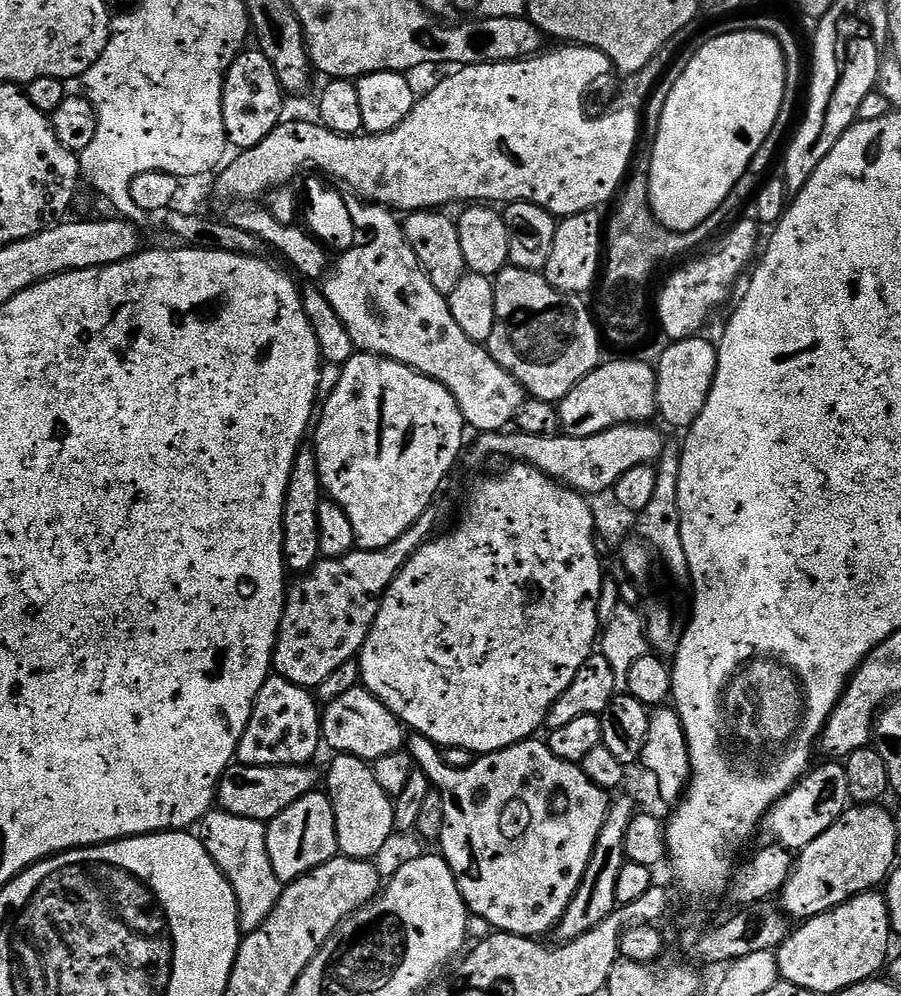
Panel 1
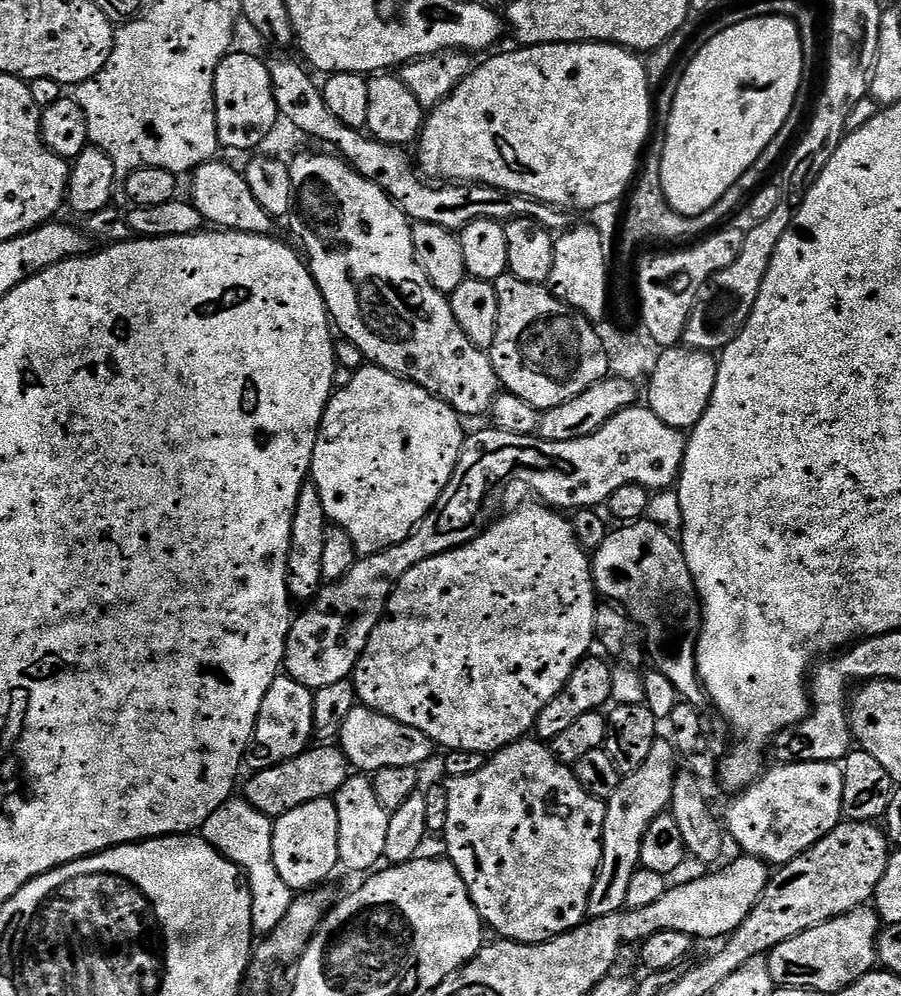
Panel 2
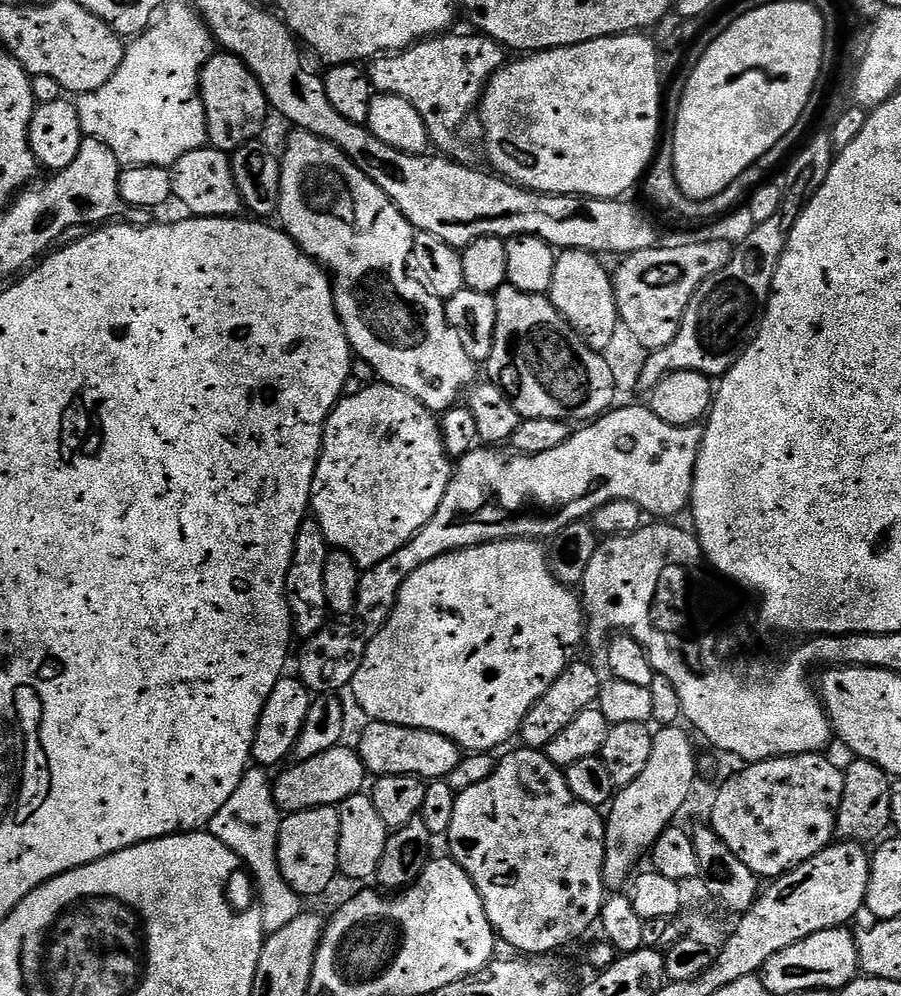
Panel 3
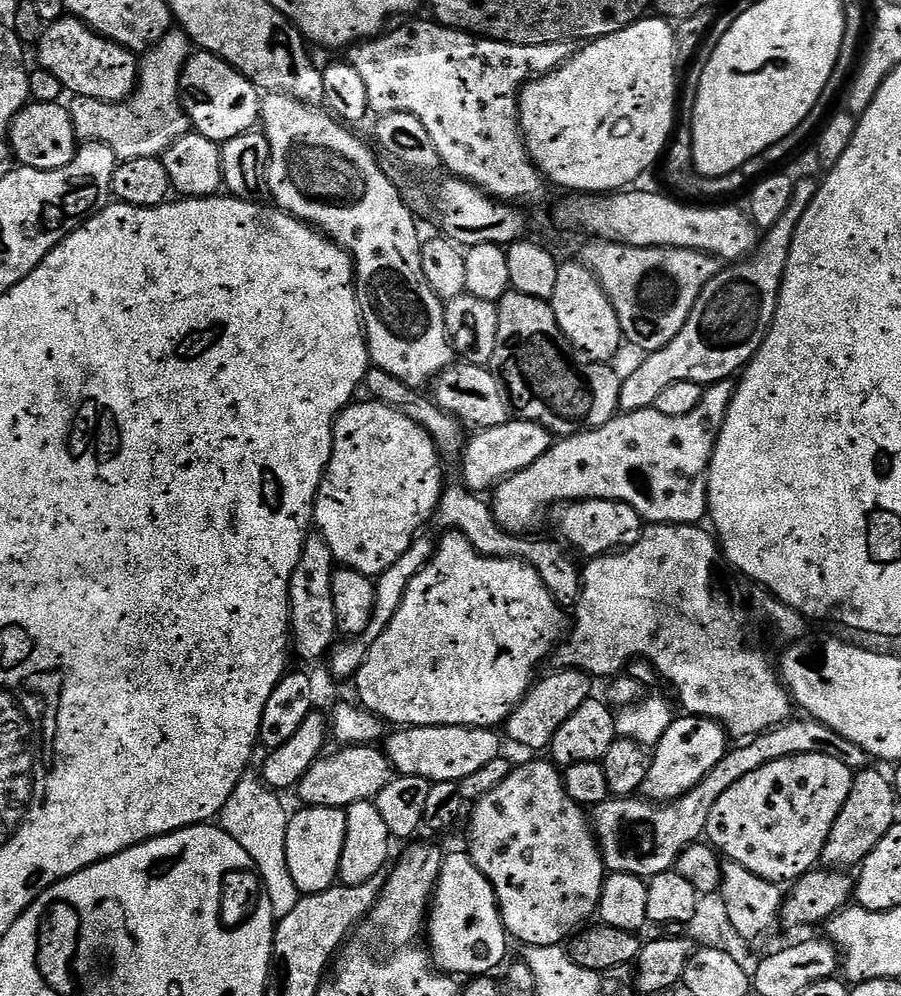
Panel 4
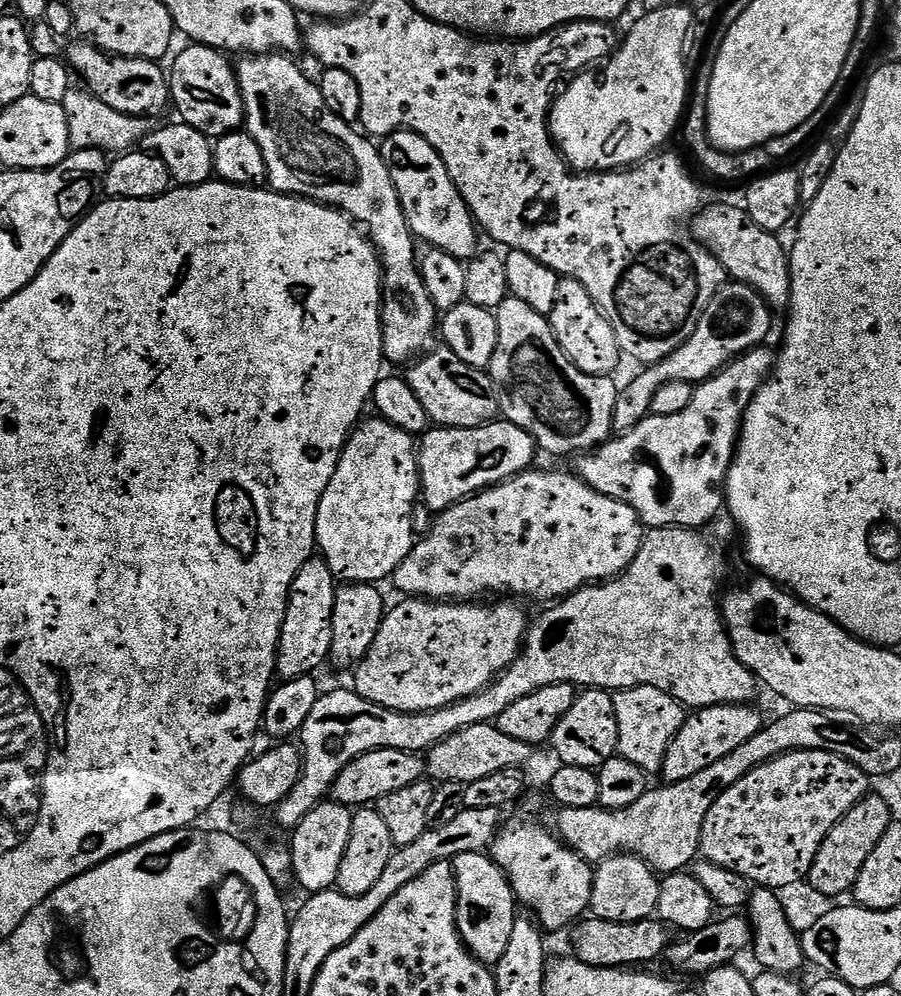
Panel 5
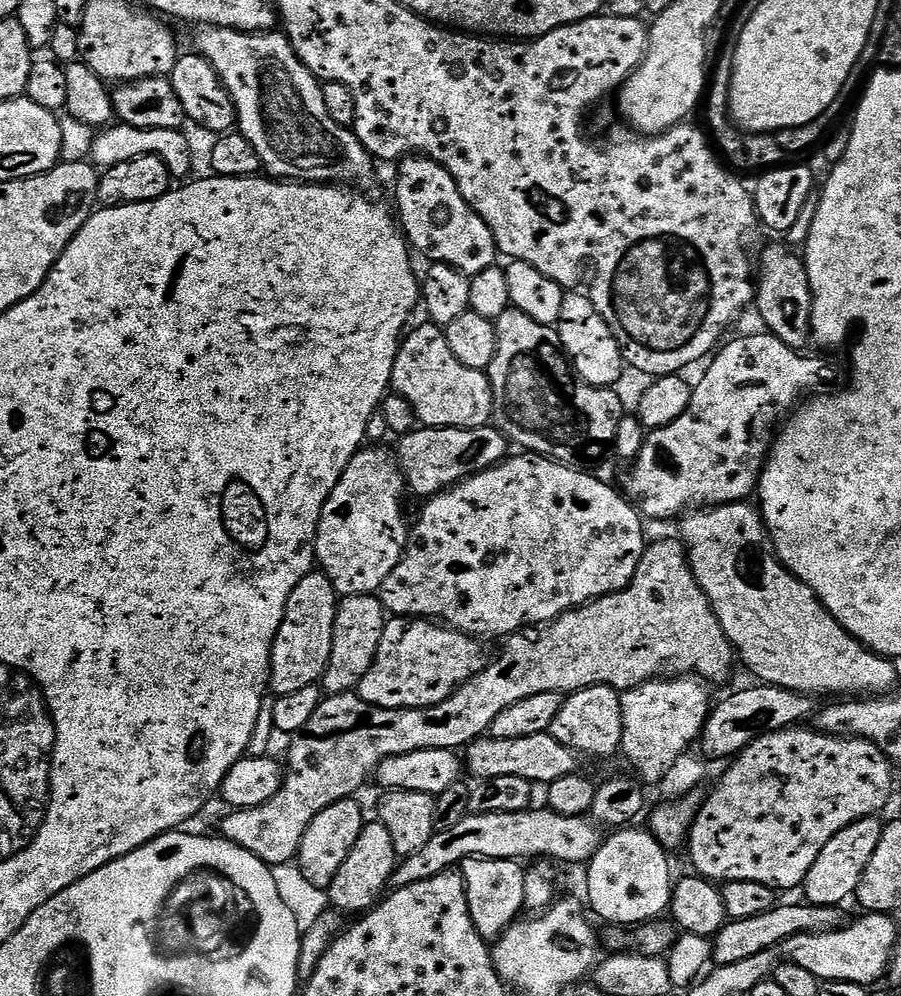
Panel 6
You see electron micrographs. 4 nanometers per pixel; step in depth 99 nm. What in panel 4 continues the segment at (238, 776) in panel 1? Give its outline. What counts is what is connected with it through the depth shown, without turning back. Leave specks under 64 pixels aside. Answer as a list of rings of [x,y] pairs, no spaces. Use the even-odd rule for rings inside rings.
[[[354,744],[341,747],[340,752],[329,751],[306,770],[300,779],[298,793],[300,804],[309,808],[343,808],[347,809],[354,802],[375,801],[377,794],[386,790],[392,780],[394,769],[386,753],[376,746]]]

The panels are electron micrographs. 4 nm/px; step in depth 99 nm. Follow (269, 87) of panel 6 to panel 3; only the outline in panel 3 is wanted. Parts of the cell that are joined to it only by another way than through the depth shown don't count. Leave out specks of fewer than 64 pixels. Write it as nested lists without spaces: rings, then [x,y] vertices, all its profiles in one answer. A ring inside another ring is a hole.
[[[299,130],[293,131],[293,136],[289,138],[288,145],[285,146],[284,152],[282,151],[282,155],[280,156],[280,211],[278,213],[278,224],[279,227],[283,228],[285,232],[287,232],[288,236],[291,237],[293,241],[300,247],[300,249],[307,254],[310,259],[315,260],[317,264],[323,266],[332,282],[332,293],[336,296],[336,312],[340,315],[340,321],[342,322],[344,329],[346,330],[346,334],[348,335],[348,340],[350,343],[352,343],[352,350],[353,353],[359,359],[365,360],[366,362],[370,362],[374,370],[376,371],[377,377],[383,383],[389,384],[390,386],[394,386],[395,388],[401,388],[402,391],[404,391],[406,394],[410,394],[414,398],[418,398],[418,402],[422,402],[429,408],[429,410],[432,411],[434,414],[443,414],[448,411],[450,408],[457,407],[458,401],[456,400],[465,395],[473,387],[474,381],[477,379],[476,376],[476,368],[478,368],[477,361],[474,361],[470,358],[470,354],[466,354],[466,346],[462,346],[462,338],[458,338],[458,334],[452,329],[450,326],[450,322],[446,318],[446,314],[444,313],[444,305],[445,301],[441,300],[440,297],[435,296],[431,290],[431,288],[428,287],[427,283],[419,275],[413,274],[411,276],[410,273],[408,273],[408,264],[410,268],[410,261],[412,260],[412,247],[414,246],[414,238],[416,237],[416,229],[412,227],[412,224],[404,215],[402,214],[402,210],[398,210],[398,206],[395,204],[394,201],[392,201],[389,196],[387,196],[380,188],[377,186],[377,184],[368,177],[366,173],[363,172],[362,169],[356,165],[348,157],[348,155],[343,152],[342,149],[340,149],[338,146],[334,146],[330,143],[328,140],[323,140],[322,138],[318,138],[314,134],[310,134],[309,132],[301,132]]]

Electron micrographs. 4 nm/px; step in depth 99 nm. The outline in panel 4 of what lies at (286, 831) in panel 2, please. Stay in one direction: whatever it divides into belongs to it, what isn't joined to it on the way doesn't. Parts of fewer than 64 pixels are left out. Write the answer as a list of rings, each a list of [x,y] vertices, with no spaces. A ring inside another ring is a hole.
[[[309,808],[291,813],[286,830],[286,866],[294,877],[294,886],[306,896],[325,892],[340,875],[342,846],[346,842],[346,811],[343,808]]]

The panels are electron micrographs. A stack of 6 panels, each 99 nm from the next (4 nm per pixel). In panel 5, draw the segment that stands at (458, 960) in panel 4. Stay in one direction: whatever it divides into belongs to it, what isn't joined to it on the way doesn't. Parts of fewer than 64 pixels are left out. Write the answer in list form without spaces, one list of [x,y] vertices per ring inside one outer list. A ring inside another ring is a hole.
[[[484,852],[458,854],[454,861],[456,870],[456,925],[460,941],[473,958],[494,966],[506,954],[510,934],[518,915],[518,901],[503,870]]]

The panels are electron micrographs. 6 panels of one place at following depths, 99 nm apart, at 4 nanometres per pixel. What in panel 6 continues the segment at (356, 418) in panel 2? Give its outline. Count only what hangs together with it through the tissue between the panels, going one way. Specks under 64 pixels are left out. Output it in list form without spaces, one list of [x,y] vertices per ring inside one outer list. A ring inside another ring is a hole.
[[[365,446],[354,458],[350,458],[342,478],[338,478],[338,486],[334,486],[330,498],[326,498],[316,531],[316,564],[319,571],[330,578],[337,597],[371,596],[379,593],[386,578],[390,578],[394,566],[398,566],[404,557],[410,535],[409,525],[404,525],[404,512],[400,509],[400,499],[404,492],[406,493],[404,474],[389,449],[387,452],[384,446]]]

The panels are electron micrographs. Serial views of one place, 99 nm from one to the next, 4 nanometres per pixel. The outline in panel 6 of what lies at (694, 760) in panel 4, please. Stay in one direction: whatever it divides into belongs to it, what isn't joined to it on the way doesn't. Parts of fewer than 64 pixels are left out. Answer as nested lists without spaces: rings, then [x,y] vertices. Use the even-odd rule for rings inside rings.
[[[755,686],[750,690],[733,691],[720,705],[718,703],[708,713],[698,744],[704,747],[705,757],[720,760],[723,756],[735,758],[747,744],[752,743],[765,732],[776,732],[779,728],[790,728],[817,711],[818,704],[813,697],[803,692],[791,692],[785,688]]]

